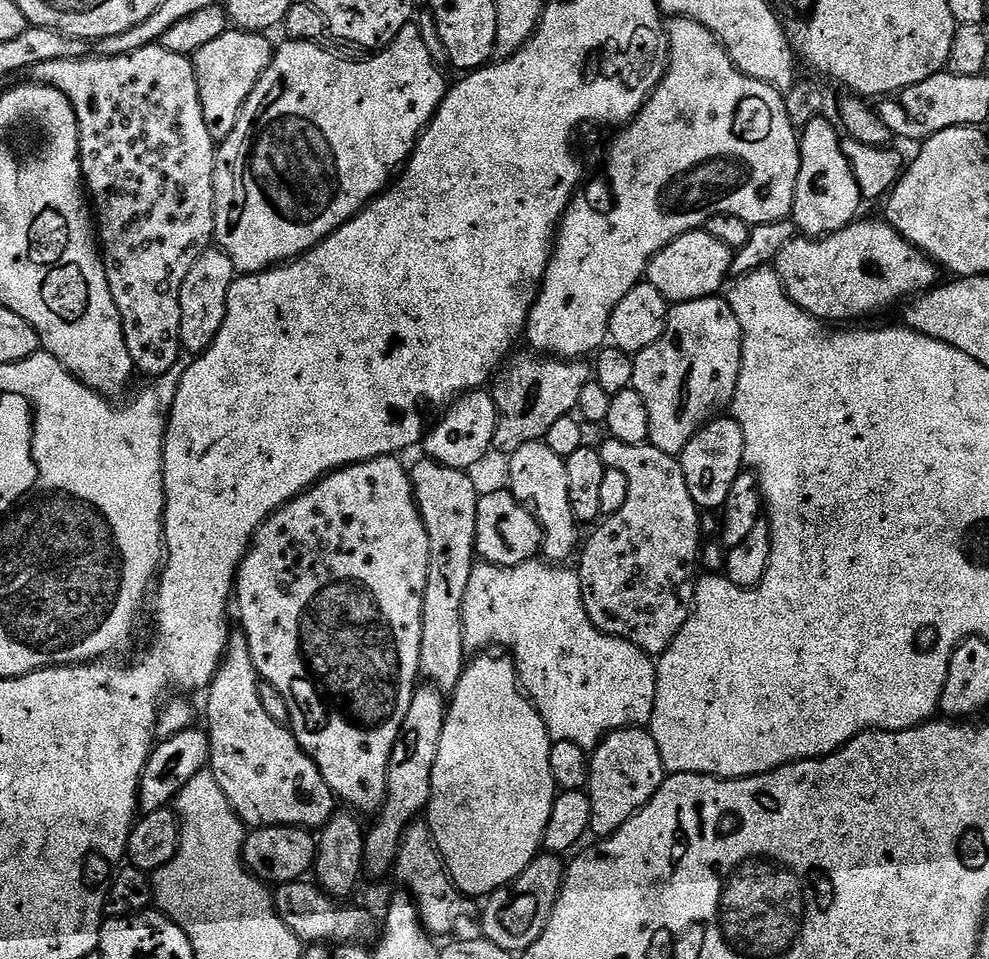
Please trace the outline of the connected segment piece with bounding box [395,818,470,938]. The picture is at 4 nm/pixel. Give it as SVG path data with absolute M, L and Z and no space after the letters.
M427 819L413 820L411 826L404 831L400 842L400 855L396 857L395 867L398 872L400 868L400 876L405 884L403 887L415 901L417 914L420 915L425 931L436 938L452 934L447 932L454 931L456 923L467 914L470 900L453 884L451 876L448 875Z

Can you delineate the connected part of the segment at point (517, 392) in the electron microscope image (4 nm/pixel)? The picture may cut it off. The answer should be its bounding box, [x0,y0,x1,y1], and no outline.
[490,355,590,454]

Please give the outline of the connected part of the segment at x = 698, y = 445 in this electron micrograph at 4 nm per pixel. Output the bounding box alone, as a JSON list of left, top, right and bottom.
[678,418,745,509]

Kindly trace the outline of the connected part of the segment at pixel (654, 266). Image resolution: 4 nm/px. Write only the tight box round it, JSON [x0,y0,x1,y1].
[646,230,733,305]

